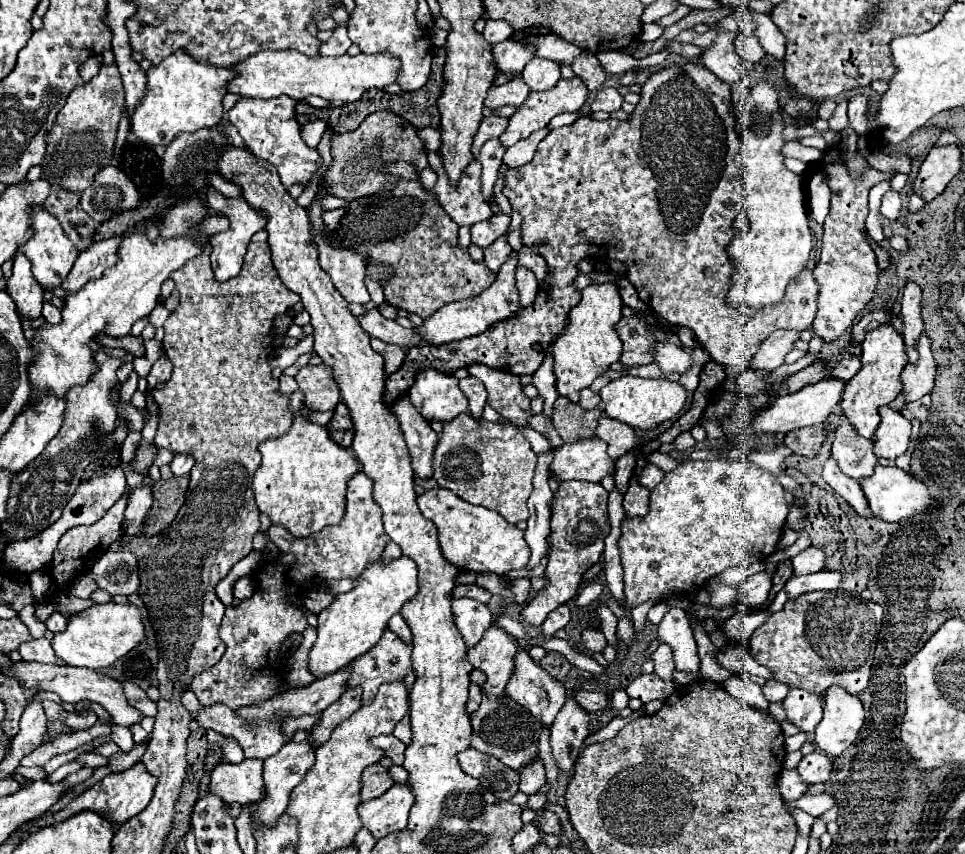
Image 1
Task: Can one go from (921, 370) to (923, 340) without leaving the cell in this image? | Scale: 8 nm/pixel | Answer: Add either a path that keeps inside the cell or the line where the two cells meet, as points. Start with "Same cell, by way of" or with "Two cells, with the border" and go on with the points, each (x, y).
Same cell, by way of (927, 355)

